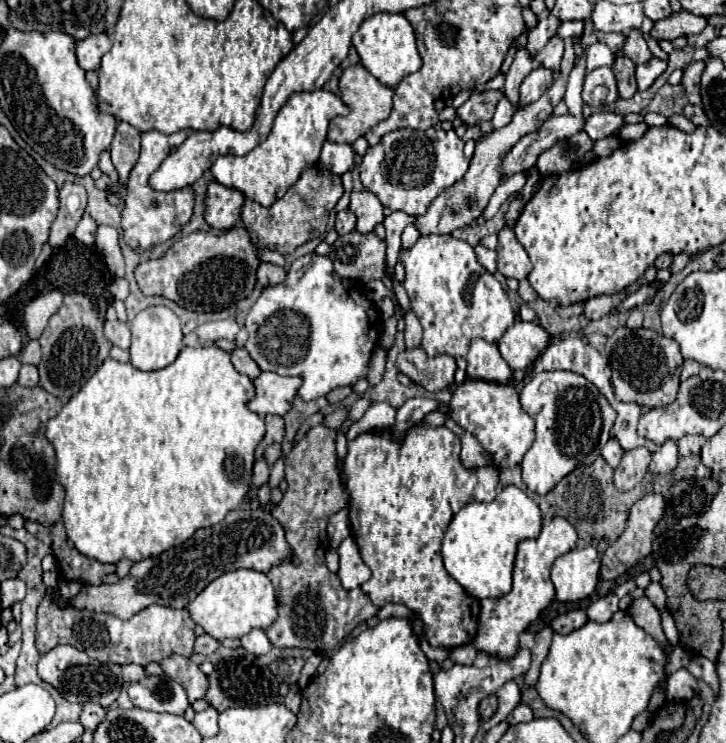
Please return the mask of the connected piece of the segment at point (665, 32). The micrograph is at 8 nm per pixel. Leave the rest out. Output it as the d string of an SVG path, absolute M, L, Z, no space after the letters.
M680 11L680 13L672 13L672 15L656 21L654 29L650 33L654 39L674 41L676 37L698 35L704 27L706 27L704 17L698 17L698 15L688 13L688 11Z

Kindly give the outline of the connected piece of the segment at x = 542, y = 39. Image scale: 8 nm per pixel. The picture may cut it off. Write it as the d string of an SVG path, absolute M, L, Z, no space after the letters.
M552 15L548 17L542 17L538 21L538 25L528 33L528 43L526 43L526 51L536 57L536 53L556 35L556 27L560 25L560 21Z

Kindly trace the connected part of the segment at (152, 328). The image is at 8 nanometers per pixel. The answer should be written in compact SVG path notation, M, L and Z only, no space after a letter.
M146 307L142 309L132 321L132 345L130 345L130 365L134 365L140 371L156 371L168 367L184 347L212 347L216 343L200 343L194 329L190 333L182 331L182 319L170 309L170 307Z

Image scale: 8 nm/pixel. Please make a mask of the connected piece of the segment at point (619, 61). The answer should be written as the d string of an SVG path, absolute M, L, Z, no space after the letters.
M616 57L612 69L614 69L616 83L618 83L618 97L620 99L630 99L638 91L636 77L634 77L636 65L628 57Z

